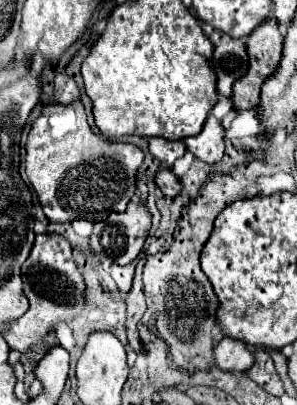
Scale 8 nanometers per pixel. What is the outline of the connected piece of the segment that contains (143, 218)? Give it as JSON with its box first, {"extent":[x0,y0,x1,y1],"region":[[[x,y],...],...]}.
{"extent":[91,204,151,266],"region":[[[129,204],[125,212],[97,222],[91,234],[91,254],[109,254],[109,262],[127,266],[143,250],[151,228],[151,214],[143,204]]]}

